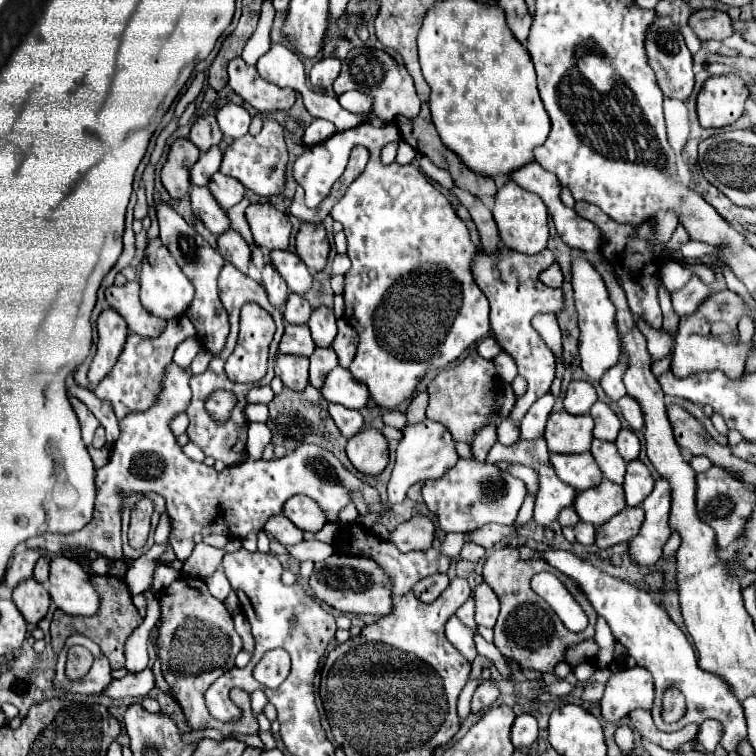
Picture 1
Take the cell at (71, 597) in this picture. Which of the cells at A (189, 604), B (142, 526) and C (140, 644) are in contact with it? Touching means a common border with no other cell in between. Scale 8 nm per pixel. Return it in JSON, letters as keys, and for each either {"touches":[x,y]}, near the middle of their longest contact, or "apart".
{"A":"apart","B":"apart","C":"apart"}

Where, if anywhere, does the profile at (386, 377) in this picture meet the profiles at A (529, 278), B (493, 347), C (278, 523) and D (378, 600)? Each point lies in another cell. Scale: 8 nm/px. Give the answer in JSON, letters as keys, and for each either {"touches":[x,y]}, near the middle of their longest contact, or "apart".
{"A":{"touches":[480,289]},"B":{"touches":[481,339]},"C":"apart","D":"apart"}

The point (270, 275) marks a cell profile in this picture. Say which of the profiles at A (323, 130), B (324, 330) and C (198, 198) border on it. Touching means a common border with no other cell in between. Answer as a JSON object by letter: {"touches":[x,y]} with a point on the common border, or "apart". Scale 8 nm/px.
{"A":"apart","B":"apart","C":"apart"}

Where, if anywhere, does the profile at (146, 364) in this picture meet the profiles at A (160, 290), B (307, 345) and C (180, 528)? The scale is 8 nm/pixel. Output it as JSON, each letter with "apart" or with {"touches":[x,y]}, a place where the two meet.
{"A":{"touches":[175,316]},"B":"apart","C":{"touches":[157,398]}}

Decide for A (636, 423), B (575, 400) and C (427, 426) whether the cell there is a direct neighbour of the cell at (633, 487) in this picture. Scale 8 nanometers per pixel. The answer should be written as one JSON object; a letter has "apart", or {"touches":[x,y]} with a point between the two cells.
{"A":"apart","B":"apart","C":"apart"}

